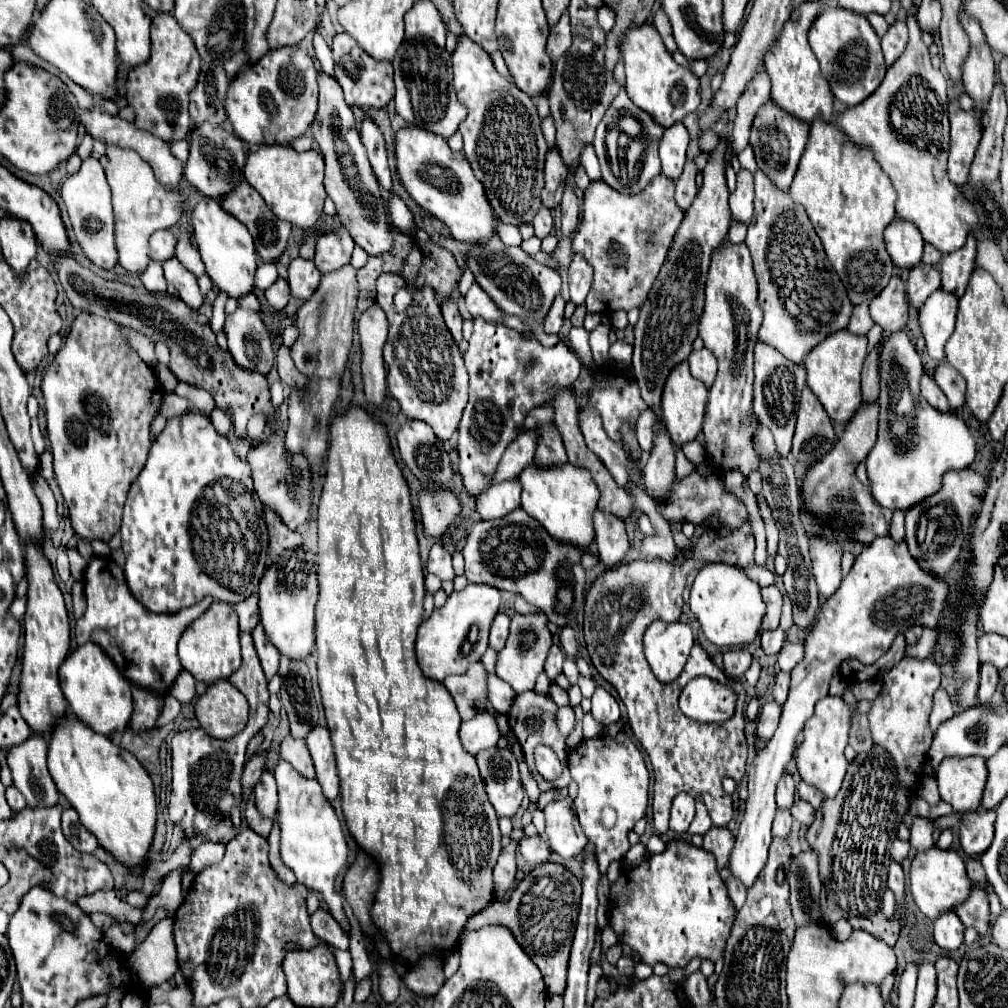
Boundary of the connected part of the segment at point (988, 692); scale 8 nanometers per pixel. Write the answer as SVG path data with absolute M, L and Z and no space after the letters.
M981 663L981 677L979 677L979 691L977 697L981 703L991 703L991 695L997 691L999 685L999 671L991 663Z

